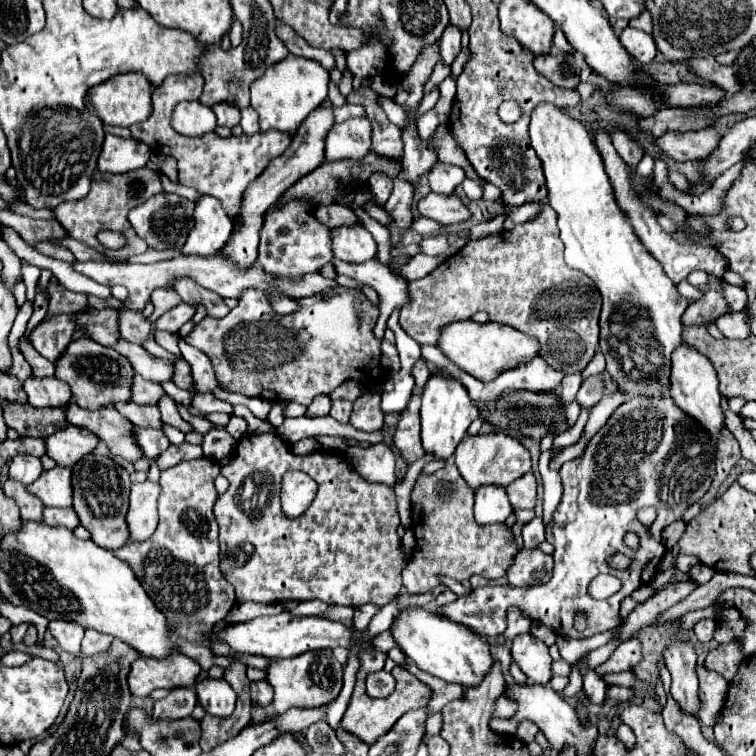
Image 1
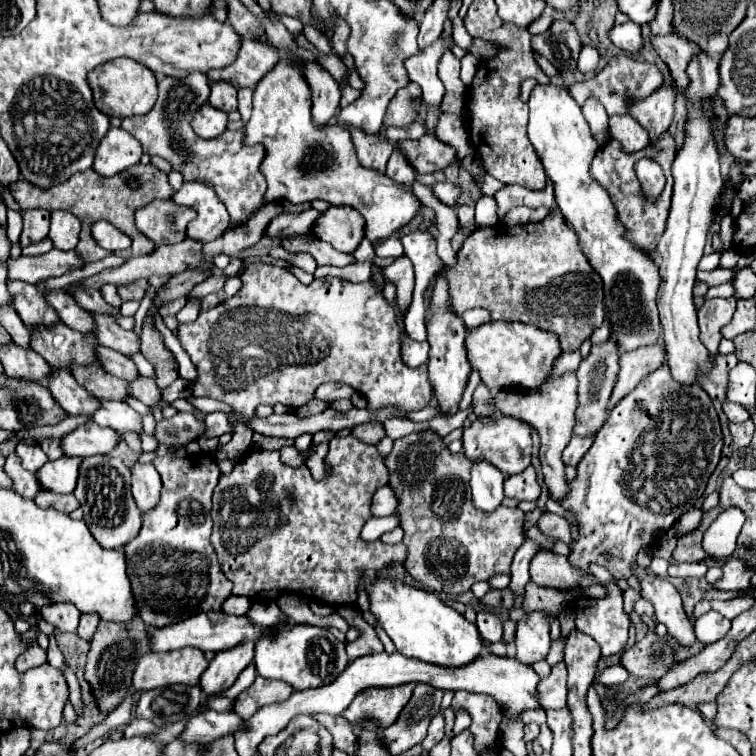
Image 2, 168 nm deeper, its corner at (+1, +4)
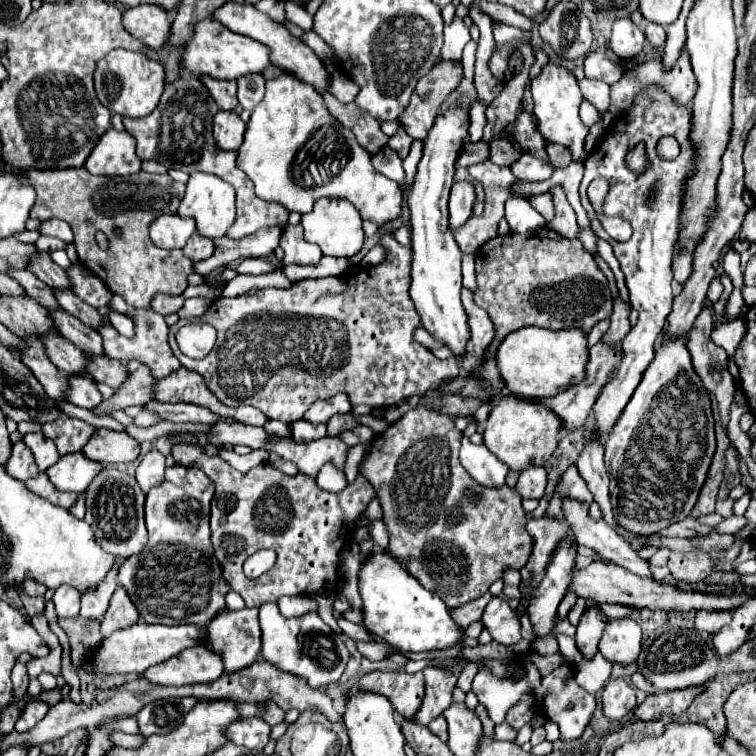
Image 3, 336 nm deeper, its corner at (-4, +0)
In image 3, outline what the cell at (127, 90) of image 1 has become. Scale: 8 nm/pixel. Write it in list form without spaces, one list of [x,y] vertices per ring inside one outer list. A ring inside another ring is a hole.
[[[111,51],[105,55],[95,71],[95,91],[99,101],[111,111],[119,113],[121,117],[147,117],[157,107],[157,101],[165,87],[165,71],[157,59],[147,57],[145,53],[133,51]]]

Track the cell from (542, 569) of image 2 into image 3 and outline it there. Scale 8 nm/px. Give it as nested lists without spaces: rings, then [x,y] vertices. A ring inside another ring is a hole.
[[[591,563],[589,567],[581,569],[573,565],[571,569],[571,583],[569,589],[577,593],[577,597],[583,597],[587,601],[609,601],[609,603],[625,603],[633,605],[637,609],[661,609],[661,611],[697,611],[697,609],[735,609],[745,601],[745,595],[731,595],[731,597],[721,597],[721,595],[705,595],[705,593],[695,593],[695,591],[683,591],[677,585],[671,583],[659,583],[659,581],[645,581],[617,565],[603,565],[603,563]]]

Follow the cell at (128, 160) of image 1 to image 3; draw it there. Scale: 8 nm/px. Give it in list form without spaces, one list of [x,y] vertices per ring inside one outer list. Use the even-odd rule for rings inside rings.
[[[109,129],[93,153],[89,161],[85,161],[85,169],[93,175],[133,175],[141,171],[141,159],[135,155],[135,141],[125,131]]]

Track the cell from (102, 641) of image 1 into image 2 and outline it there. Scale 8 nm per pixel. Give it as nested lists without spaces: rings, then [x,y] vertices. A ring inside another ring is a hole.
[[[82,613],[80,625],[78,625],[78,637],[90,641],[94,637],[98,623],[100,623],[100,617],[96,617],[96,613]]]

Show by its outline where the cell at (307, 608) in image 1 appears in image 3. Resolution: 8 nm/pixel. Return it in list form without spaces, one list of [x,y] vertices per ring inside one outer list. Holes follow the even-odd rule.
[[[259,609],[227,611],[215,617],[207,629],[213,651],[223,659],[225,673],[237,673],[253,665],[261,651]]]

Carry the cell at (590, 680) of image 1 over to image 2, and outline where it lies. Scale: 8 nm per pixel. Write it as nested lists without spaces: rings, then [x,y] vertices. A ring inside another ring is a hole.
[[[612,665],[612,667],[606,667],[604,673],[600,675],[600,683],[604,687],[612,687],[612,685],[620,685],[624,681],[628,681],[630,673],[622,667],[622,665]]]

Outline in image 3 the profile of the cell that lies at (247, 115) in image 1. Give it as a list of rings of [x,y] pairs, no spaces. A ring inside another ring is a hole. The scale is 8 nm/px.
[[[255,73],[237,79],[237,83],[239,83],[239,105],[245,111],[253,111],[253,107],[259,105],[265,95],[265,79]]]

